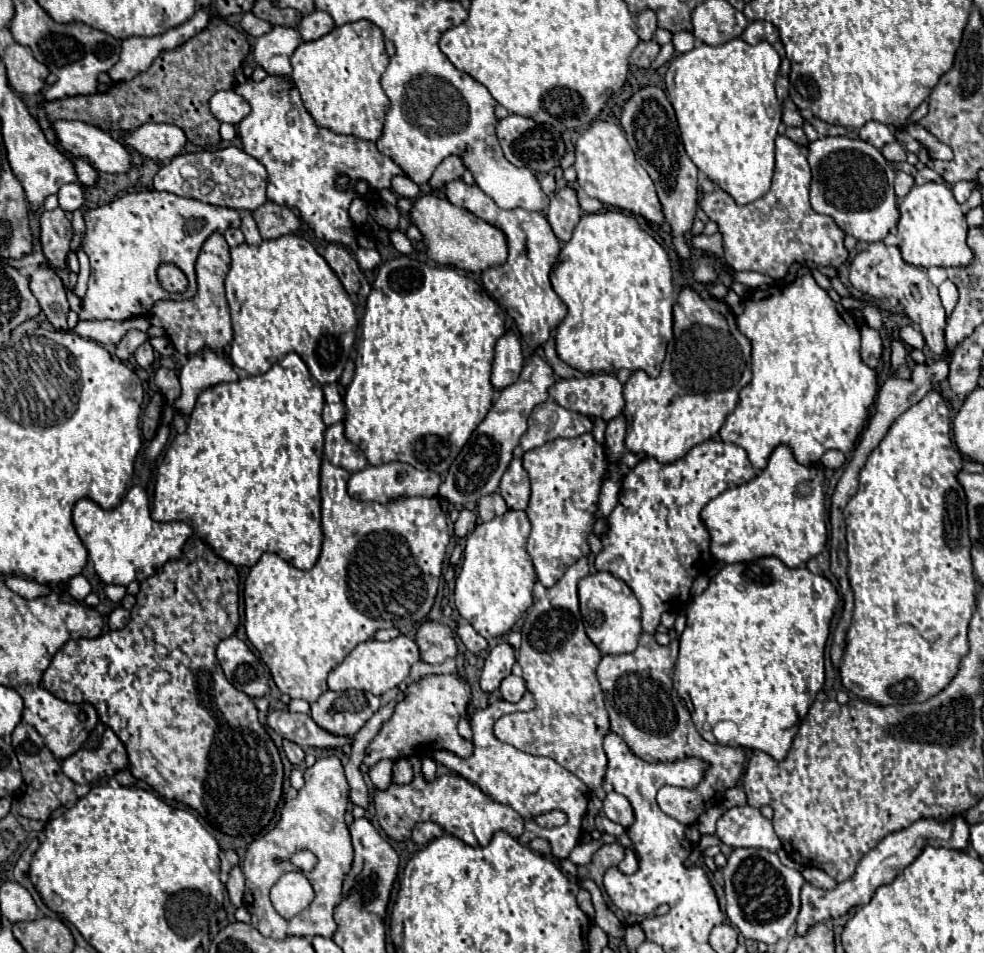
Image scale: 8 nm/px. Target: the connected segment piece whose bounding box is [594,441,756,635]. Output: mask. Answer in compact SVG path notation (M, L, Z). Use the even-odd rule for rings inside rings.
M704 441L668 465L646 457L624 475L618 505L606 519L608 529L594 565L598 571L614 573L634 591L642 605L646 633L654 635L662 613L678 611L688 603L694 575L702 573L702 559L710 559L710 535L700 519L704 505L726 489L748 483L754 475L746 451L724 441Z

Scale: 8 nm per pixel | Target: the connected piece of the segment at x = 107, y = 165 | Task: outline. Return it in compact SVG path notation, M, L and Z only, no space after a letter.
M54 121L52 127L66 151L88 161L100 173L128 173L134 165L130 151L94 125L82 121Z

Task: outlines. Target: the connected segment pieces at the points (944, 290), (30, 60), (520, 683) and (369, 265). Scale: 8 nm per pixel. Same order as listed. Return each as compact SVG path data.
M944 281L944 283L938 287L938 291L940 291L942 305L944 305L946 313L950 315L952 309L956 307L956 303L958 303L958 289L956 289L956 285L954 285L952 281Z
M12 43L10 47L6 47L2 61L6 65L8 81L14 91L34 95L44 89L48 67L44 63L38 63L28 47Z
M508 675L502 685L500 685L500 693L506 701L510 703L518 703L518 699L522 699L522 695L526 693L526 685L524 685L524 679L522 677L516 677L516 675Z
M377 248L358 249L355 257L363 270L374 270L381 263L381 255Z

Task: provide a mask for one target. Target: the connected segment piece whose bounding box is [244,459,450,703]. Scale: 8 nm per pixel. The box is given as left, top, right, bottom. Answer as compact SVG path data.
M324 459L320 471L320 497L321 497L321 527L323 532L322 548L320 559L316 561L316 565L308 571L300 571L292 565L288 565L284 559L280 559L276 553L264 553L260 557L260 561L254 565L254 569L250 569L248 579L246 579L246 587L244 587L244 607L246 607L246 637L248 641L254 645L254 649L260 653L262 661L268 665L270 675L276 683L276 687L290 695L292 699L302 699L308 703L314 703L326 689L326 677L328 673L362 641L370 641L374 637L376 631L380 629L390 629L390 627L406 627L406 625L416 625L420 623L432 609L434 597L438 593L438 585L440 585L440 577L442 577L442 563L446 557L446 549L448 549L448 525L446 525L446 511L442 505L440 497L410 497L410 499L396 499L390 501L386 505L380 503L360 503L354 501L348 493L346 493L346 483L348 483L350 473L342 471L342 467L334 467L328 459Z

